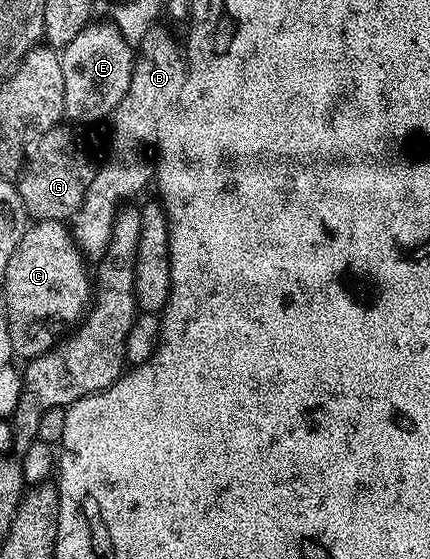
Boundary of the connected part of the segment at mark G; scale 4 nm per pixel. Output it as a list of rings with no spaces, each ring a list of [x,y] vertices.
[[[68,124],[56,125],[33,142],[24,170],[16,182],[25,204],[25,212],[38,221],[64,221],[76,218],[95,172],[95,161],[77,142]]]

